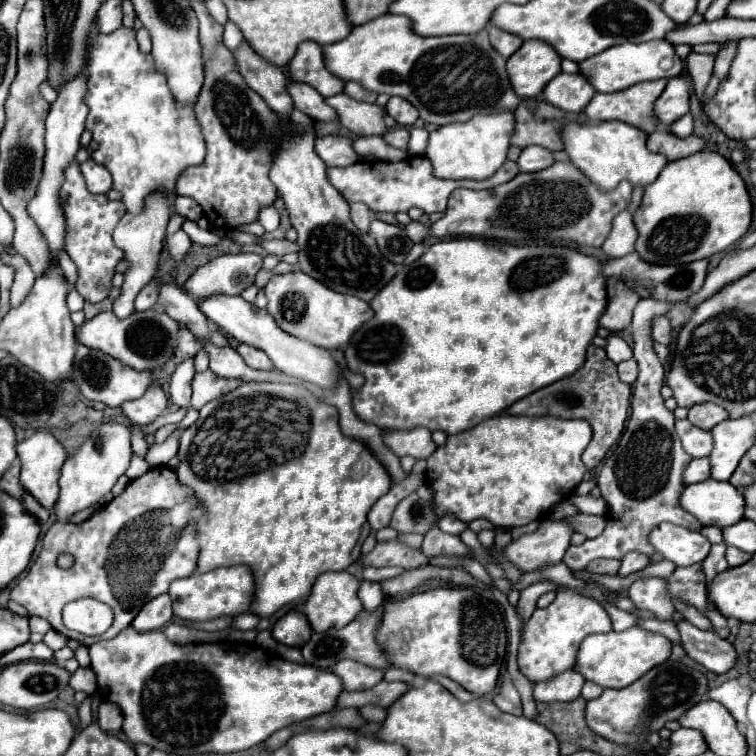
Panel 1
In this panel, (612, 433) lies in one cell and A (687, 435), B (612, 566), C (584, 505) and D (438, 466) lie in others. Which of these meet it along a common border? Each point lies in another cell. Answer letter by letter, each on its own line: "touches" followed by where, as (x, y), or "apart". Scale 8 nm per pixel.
A: apart
B: apart
C: apart
D: touches (563, 418)

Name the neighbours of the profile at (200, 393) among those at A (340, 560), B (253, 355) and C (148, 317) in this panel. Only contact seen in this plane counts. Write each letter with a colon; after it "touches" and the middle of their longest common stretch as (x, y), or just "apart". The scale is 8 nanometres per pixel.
A: touches (220, 396)
B: apart
C: apart

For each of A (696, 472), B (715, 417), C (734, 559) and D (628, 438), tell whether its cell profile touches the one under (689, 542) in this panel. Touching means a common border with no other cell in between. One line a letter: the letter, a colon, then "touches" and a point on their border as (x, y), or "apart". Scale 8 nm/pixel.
A: apart
B: apart
C: apart
D: touches (667, 522)

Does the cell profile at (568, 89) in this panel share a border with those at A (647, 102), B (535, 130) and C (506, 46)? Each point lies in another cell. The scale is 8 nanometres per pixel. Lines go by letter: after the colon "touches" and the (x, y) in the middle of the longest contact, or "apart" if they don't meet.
A: touches (588, 102)
B: touches (559, 107)
C: apart

